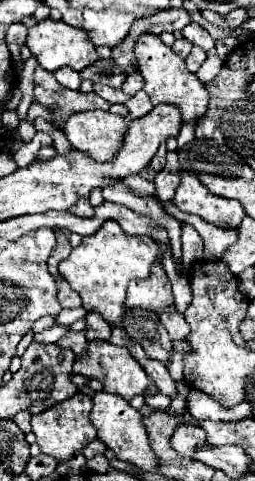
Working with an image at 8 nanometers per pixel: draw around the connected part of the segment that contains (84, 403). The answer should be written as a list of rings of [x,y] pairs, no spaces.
[[[77,392],[73,398],[69,398],[65,402],[59,402],[55,406],[51,406],[49,410],[33,416],[31,426],[33,426],[33,432],[37,436],[37,444],[39,444],[41,452],[45,452],[45,454],[57,458],[59,462],[63,462],[63,460],[69,460],[75,452],[83,450],[89,442],[93,442],[97,438],[97,432],[89,422],[91,406],[93,406],[91,398],[83,392]]]

